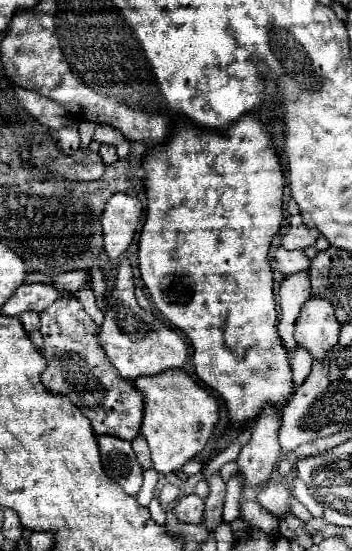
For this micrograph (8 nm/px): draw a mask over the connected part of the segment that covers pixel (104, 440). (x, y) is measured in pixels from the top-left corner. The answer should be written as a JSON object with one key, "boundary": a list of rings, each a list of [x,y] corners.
{"boundary":[[[99,435],[97,441],[105,473],[117,483],[121,483],[127,495],[137,495],[143,485],[143,469],[137,463],[131,443],[111,435]]]}

